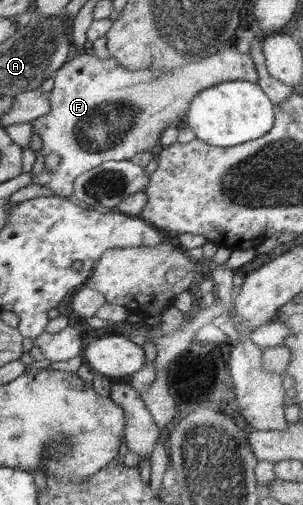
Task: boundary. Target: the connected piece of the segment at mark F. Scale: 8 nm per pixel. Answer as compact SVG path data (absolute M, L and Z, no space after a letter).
M233 44L201 62L181 66L171 73L161 73L159 77L153 75L153 69L123 69L114 58L109 56L107 59L99 59L92 51L87 51L61 66L53 80L54 87L49 92L50 111L30 122L34 132L42 140L42 148L36 151L36 161L32 166L32 183L47 186L56 195L72 199L77 176L110 160L130 161L135 154L149 151L156 144L160 144L160 136L165 128L173 123L183 124L183 116L189 110L197 92L225 81L242 80L256 83L258 73L251 55L241 53Z

